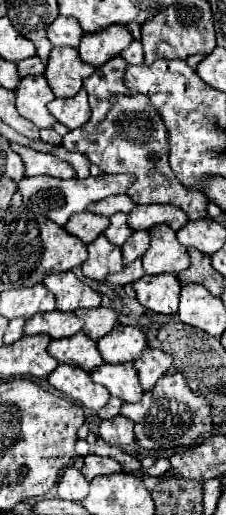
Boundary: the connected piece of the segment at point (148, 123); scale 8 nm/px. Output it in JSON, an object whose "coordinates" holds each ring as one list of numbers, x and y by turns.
{"coordinates":[[118,55,102,67,98,67,94,75,84,79,84,89,90,97,92,117,90,123,86,123,86,127,70,131,62,139,62,147,68,151,84,153,94,165,100,167,102,173,134,175,134,183,128,189,128,195,134,203,176,205,188,215,188,219,204,219,208,215,208,197,198,191,186,191,186,187,178,183,168,163,170,143,166,125,162,123,160,113,154,109,146,95,132,93,124,85,124,71,126,61]]}

